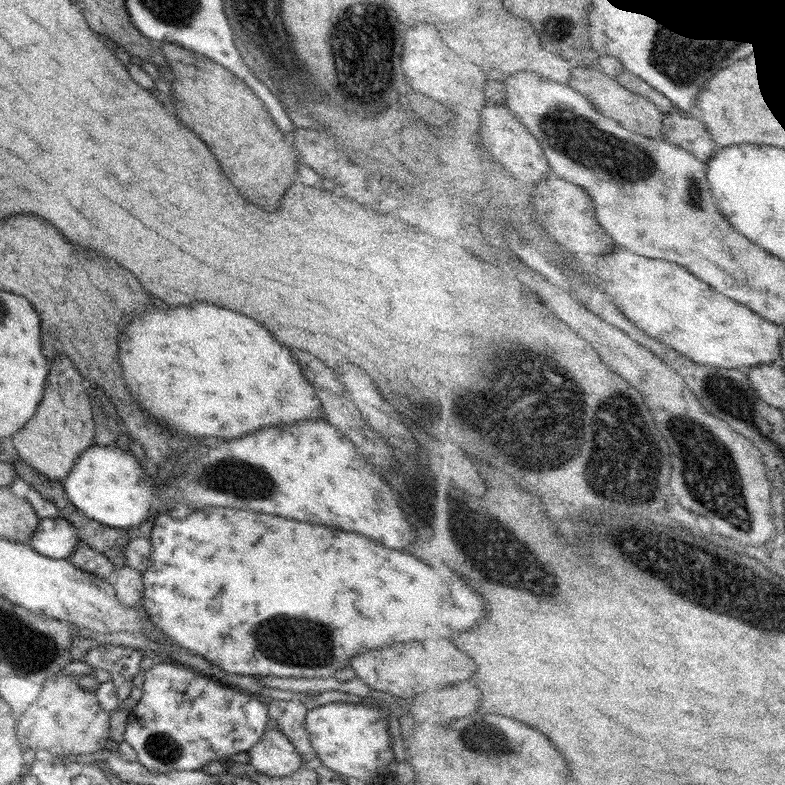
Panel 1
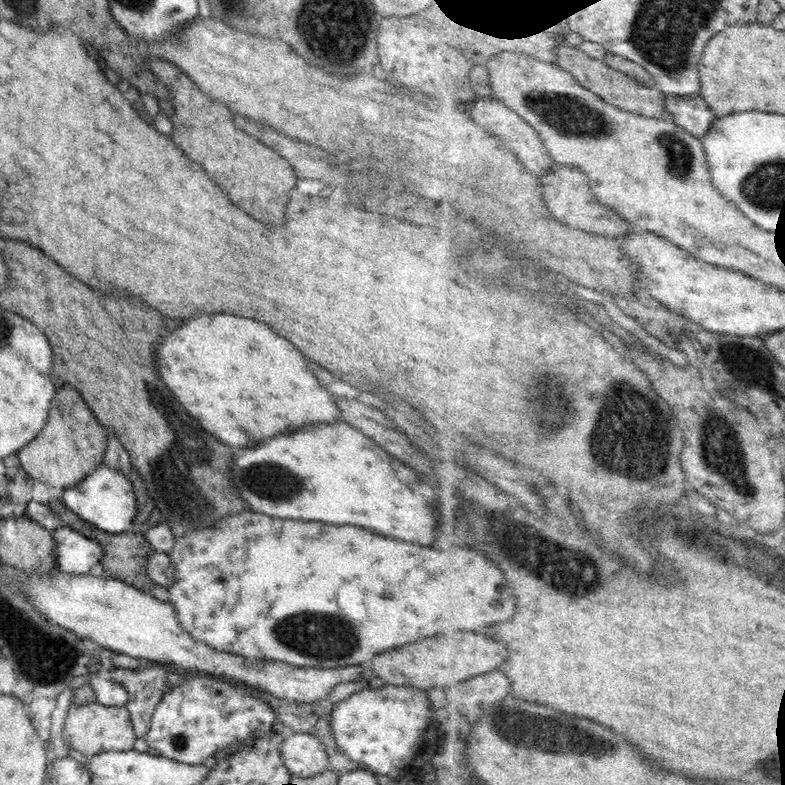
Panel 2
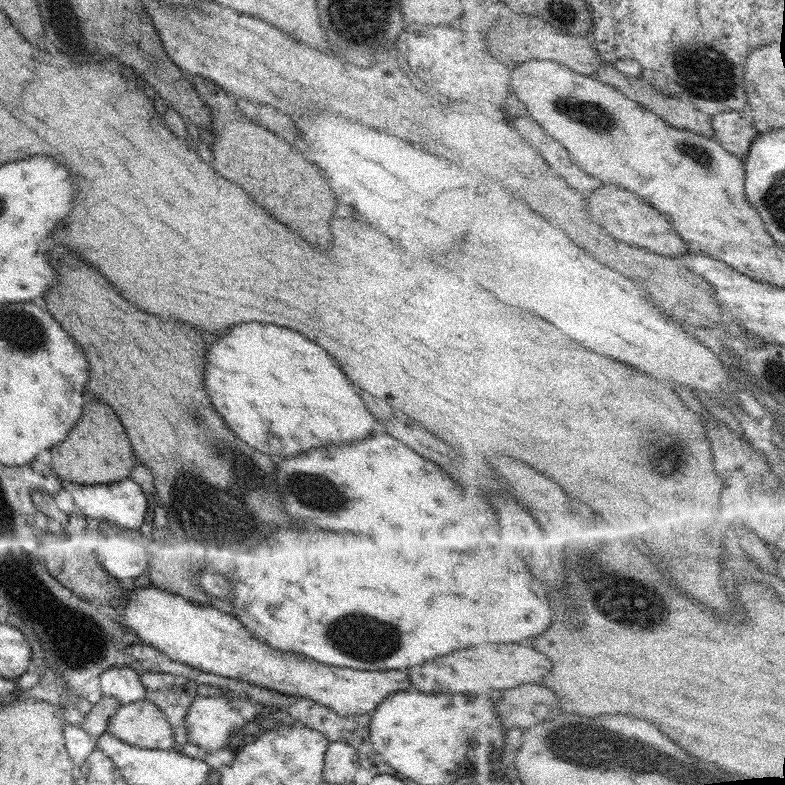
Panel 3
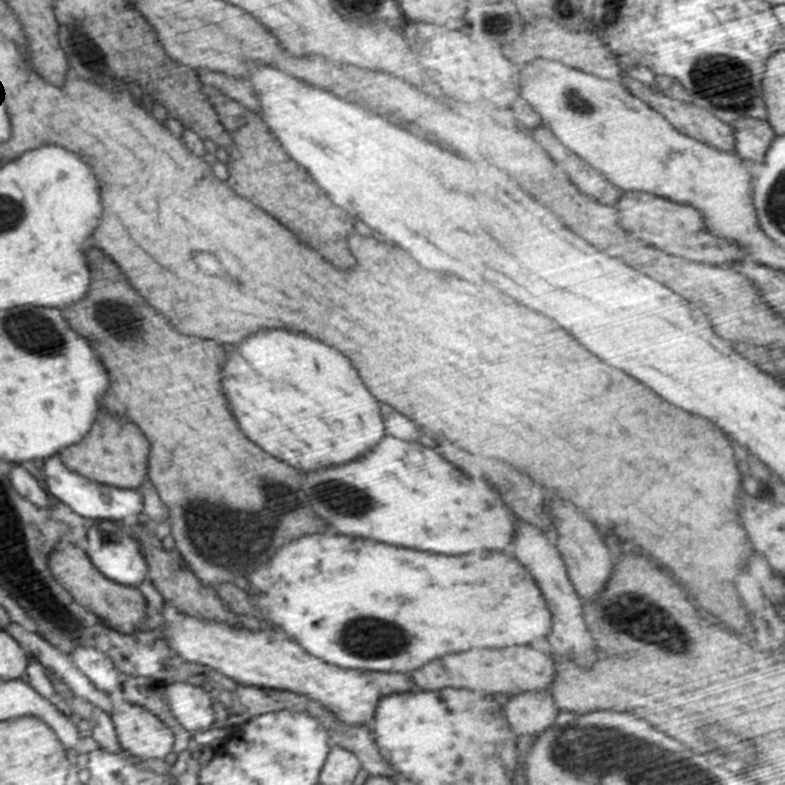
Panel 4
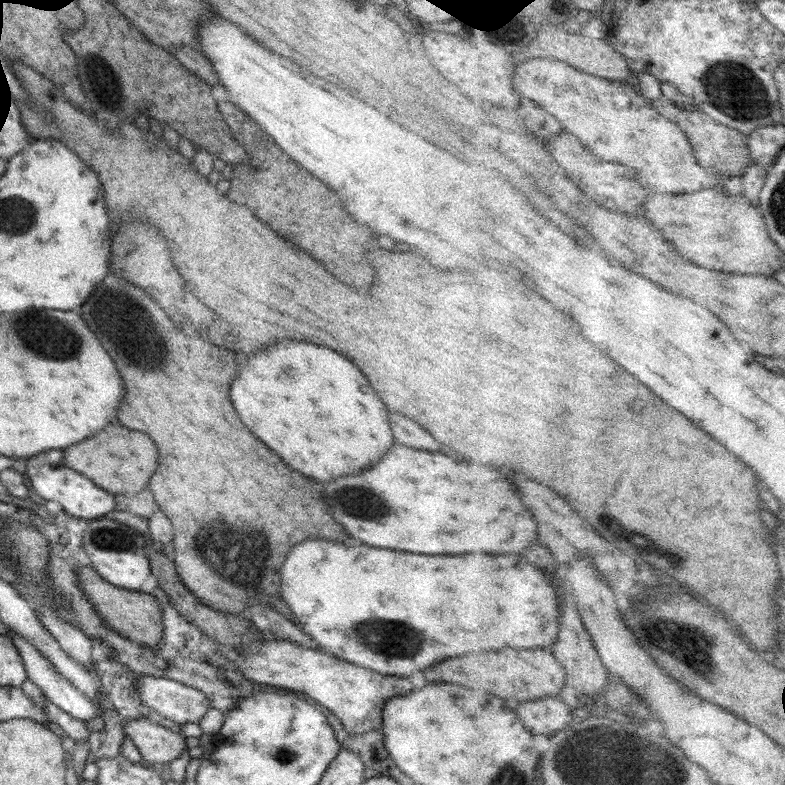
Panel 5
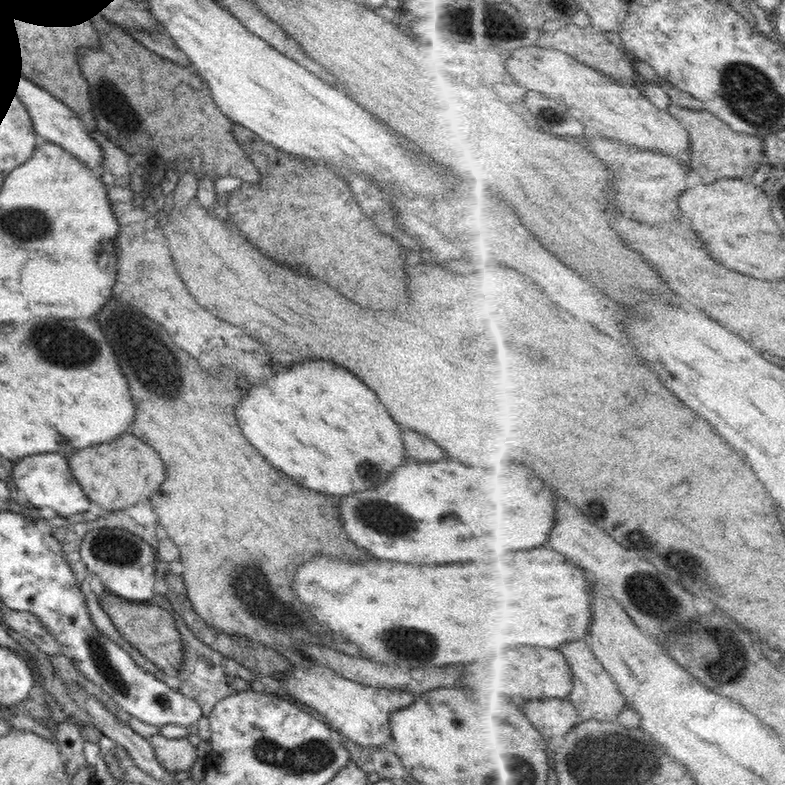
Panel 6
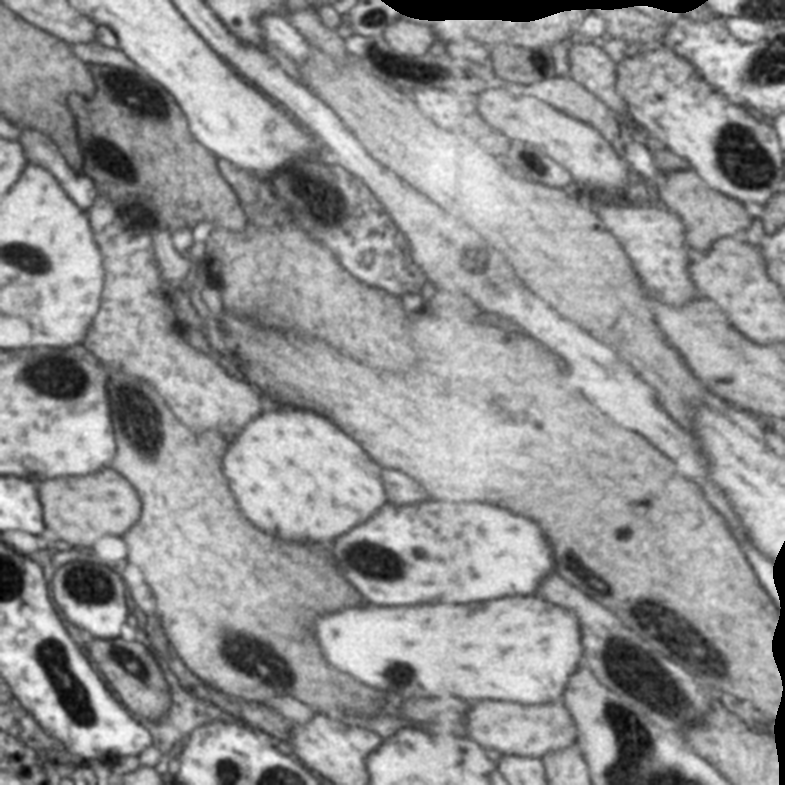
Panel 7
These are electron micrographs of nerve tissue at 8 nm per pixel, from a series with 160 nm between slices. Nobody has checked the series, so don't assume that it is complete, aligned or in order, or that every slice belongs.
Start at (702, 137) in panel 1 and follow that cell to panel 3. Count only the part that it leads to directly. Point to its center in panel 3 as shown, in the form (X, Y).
(737, 134)

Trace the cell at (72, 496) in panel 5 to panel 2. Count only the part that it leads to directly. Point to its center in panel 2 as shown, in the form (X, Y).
(105, 499)

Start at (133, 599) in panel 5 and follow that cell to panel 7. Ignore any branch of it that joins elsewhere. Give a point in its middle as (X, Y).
(131, 670)

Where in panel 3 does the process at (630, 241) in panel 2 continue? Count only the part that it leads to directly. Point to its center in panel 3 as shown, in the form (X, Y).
(784, 316)

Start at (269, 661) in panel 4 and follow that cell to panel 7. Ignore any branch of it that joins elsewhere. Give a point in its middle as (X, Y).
(338, 753)

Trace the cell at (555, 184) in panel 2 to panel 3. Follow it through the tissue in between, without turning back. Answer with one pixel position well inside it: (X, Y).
(628, 217)

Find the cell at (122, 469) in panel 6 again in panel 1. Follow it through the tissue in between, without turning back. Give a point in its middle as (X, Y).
(63, 429)

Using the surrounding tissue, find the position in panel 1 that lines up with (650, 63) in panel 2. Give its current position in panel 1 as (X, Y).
(672, 91)

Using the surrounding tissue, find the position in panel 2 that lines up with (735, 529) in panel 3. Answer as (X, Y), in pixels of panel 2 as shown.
(700, 520)

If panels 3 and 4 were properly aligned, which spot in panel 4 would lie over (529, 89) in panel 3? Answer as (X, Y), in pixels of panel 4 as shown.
(535, 89)

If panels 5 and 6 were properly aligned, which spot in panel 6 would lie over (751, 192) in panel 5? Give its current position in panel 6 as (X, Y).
(750, 186)

